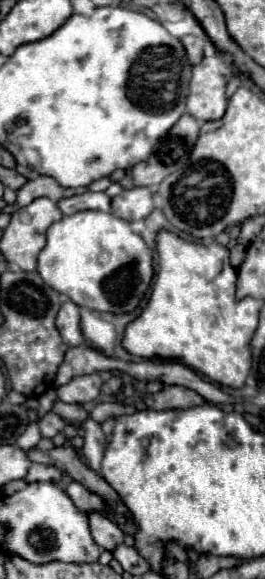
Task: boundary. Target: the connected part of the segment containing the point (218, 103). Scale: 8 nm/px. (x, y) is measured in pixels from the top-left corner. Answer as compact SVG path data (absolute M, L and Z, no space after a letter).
M218 56L204 58L200 64L192 66L188 114L198 122L220 120L226 112L226 76L222 74L222 60Z

